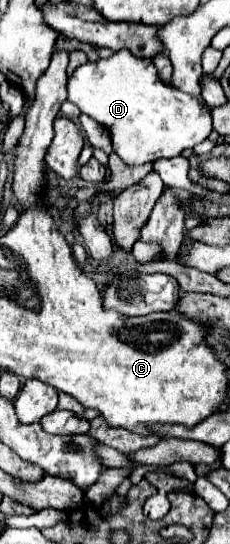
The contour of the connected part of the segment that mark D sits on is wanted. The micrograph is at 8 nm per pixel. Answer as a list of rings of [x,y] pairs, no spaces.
[[[118,51],[110,59],[100,59],[98,63],[84,63],[78,67],[68,81],[68,101],[76,103],[84,115],[92,117],[110,131],[112,147],[126,165],[144,165],[148,161],[176,157],[184,149],[196,147],[212,133],[212,109],[198,97],[160,83],[152,61],[134,57],[130,51]]]

